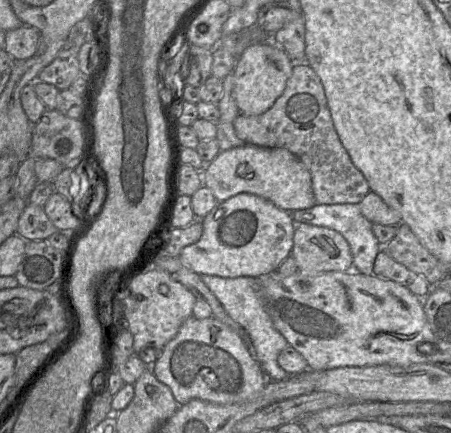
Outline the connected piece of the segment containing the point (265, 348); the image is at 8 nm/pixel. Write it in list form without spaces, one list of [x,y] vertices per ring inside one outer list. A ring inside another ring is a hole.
[[[200,275],[204,284],[217,297],[228,315],[240,324],[249,335],[257,361],[269,380],[281,381],[289,377],[278,364],[278,356],[289,346],[284,336],[274,327],[272,319],[261,299],[261,288],[258,278],[236,277],[224,278],[214,275]]]

